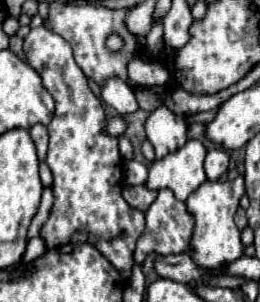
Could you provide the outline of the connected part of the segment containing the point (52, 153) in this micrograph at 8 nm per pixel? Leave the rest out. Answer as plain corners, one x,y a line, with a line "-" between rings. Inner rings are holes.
36,27
24,39
24,53
30,67
42,77
46,91
56,101
56,111
48,125
50,145
46,155
46,163
54,175
52,191
56,199
40,235
46,239
48,247
68,241
92,243
112,261
124,279
130,279
134,245
144,233
144,213
132,209
122,199
122,157
118,151
118,139
104,133
104,121
108,121
108,115
100,99
92,93
86,75
76,65
72,47
60,35
46,27
-
122,231
128,233
126,239
118,239

